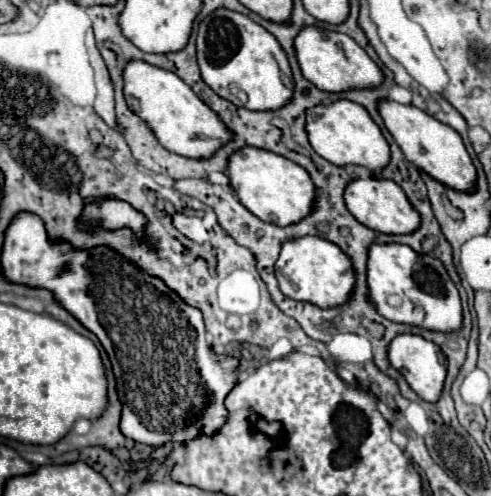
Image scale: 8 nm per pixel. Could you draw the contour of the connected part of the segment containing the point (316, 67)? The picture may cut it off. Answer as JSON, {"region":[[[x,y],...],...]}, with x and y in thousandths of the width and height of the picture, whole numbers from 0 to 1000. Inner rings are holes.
{"region":[[[627,52],[603,73],[599,97],[619,157],[627,157],[652,181],[705,185],[725,177],[774,173],[774,165],[782,165],[782,149],[770,137],[770,129],[705,69]]]}

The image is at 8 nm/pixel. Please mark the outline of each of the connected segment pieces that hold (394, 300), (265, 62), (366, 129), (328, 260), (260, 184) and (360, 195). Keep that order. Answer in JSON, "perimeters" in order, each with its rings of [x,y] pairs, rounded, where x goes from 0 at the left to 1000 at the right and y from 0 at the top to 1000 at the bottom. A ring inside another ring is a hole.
{"perimeters":[[[[758,492],[749,508],[749,581],[766,625],[798,649],[880,669],[929,669],[941,661],[941,609],[912,544],[892,520],[864,520],[835,496]]],[[[456,16],[436,20],[403,52],[399,101],[411,161],[444,194],[477,206],[481,214],[525,226],[558,226],[570,222],[570,214],[582,214],[587,198],[595,198],[599,165],[582,105],[542,56],[509,40],[505,32]],[[468,173],[481,173],[501,185],[505,202],[489,206],[481,194],[473,194]]],[[[688,202],[672,214],[640,214],[623,226],[623,266],[635,298],[684,335],[725,331],[749,339],[762,355],[774,355],[774,343],[790,335],[794,294],[778,274],[766,246],[754,238],[745,218],[713,202]]],[[[619,476],[607,484],[578,488],[570,520],[562,528],[562,560],[570,585],[587,601],[631,609],[660,625],[701,617],[713,605],[725,569],[717,524],[680,488],[668,488],[652,476]]],[[[493,298],[468,319],[464,359],[489,407],[538,448],[562,456],[591,456],[619,444],[640,423],[644,375],[631,351],[615,335],[558,306],[530,298]]],[[[729,359],[717,371],[709,371],[709,379],[701,387],[701,403],[705,403],[705,415],[717,427],[717,435],[766,468],[839,472],[839,464],[855,460],[855,431],[847,431],[843,415],[831,407],[823,383],[798,363],[782,363],[782,359],[737,363],[737,359]]]]}

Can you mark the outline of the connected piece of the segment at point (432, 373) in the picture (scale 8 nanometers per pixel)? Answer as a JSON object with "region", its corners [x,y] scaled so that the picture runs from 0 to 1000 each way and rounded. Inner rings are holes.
{"region":[[[815,673],[794,694],[790,726],[811,750],[823,754],[835,782],[859,806],[892,810],[900,782],[904,782],[904,766],[908,766],[908,738],[904,738],[904,710],[884,690],[872,690],[872,685],[864,685],[859,677],[847,677],[847,673]]]}

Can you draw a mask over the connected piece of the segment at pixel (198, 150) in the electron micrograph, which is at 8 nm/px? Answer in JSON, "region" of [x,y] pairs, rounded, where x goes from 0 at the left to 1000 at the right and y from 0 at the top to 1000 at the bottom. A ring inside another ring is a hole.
{"region":[[[273,121],[261,125],[253,141],[253,165],[253,194],[261,214],[310,258],[338,302],[395,323],[424,323],[460,286],[473,282],[473,266],[444,238],[444,230],[420,214],[354,145]]]}

